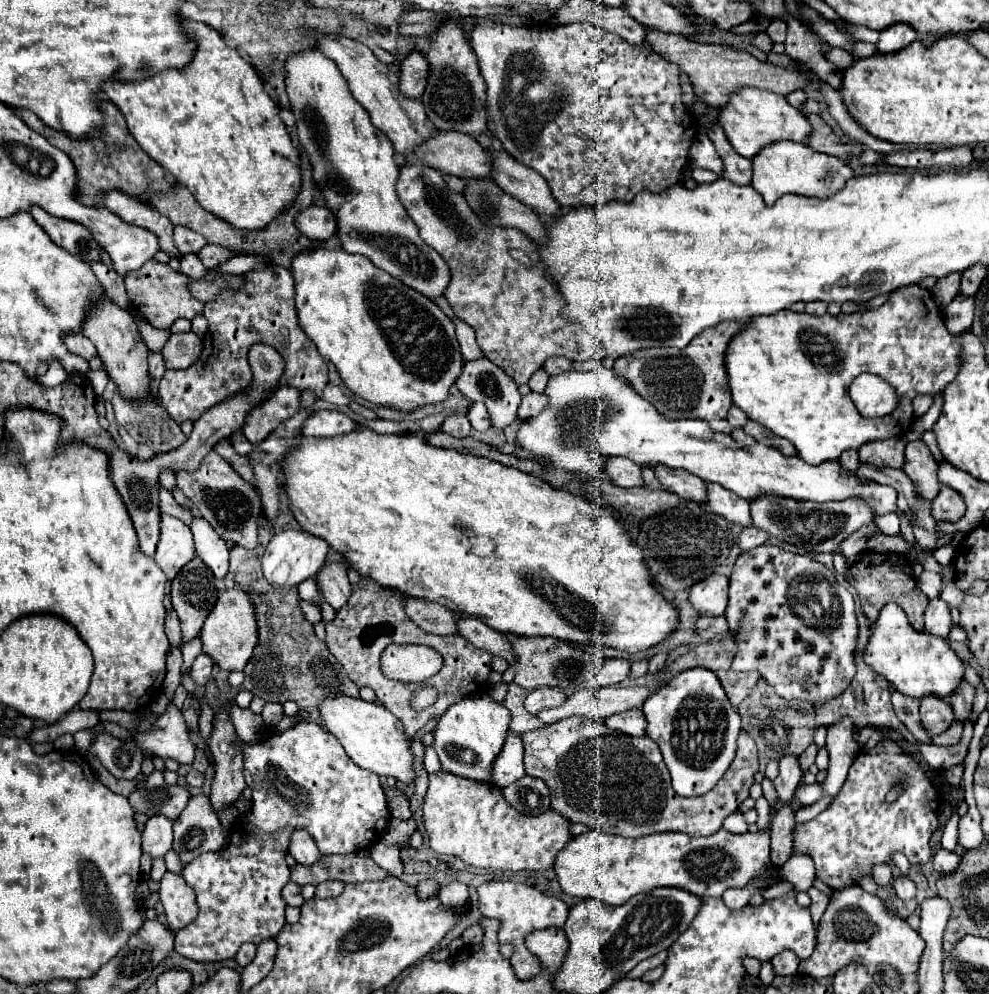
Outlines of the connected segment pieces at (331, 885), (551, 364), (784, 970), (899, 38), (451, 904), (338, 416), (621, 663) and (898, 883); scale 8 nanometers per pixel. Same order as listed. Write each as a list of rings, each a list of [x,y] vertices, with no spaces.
[[[323,882],[321,886],[315,886],[315,894],[321,898],[339,896],[343,892],[343,888],[345,888],[345,884],[341,884],[341,882]]]
[[[559,356],[559,358],[549,358],[543,368],[549,372],[549,376],[553,376],[553,374],[561,374],[561,372],[571,370],[571,366],[573,366],[573,362],[569,358]]]
[[[783,950],[779,952],[777,956],[771,958],[771,964],[773,964],[773,970],[777,976],[791,976],[797,972],[797,966],[799,966],[799,958],[789,952],[789,950]]]
[[[893,24],[887,30],[881,32],[879,38],[879,52],[899,52],[899,48],[907,48],[909,42],[913,42],[917,36],[917,32],[913,32],[913,28],[909,28],[909,24]]]
[[[453,880],[449,882],[447,886],[443,886],[439,890],[439,902],[445,906],[445,908],[451,908],[455,912],[463,912],[467,910],[469,906],[469,892],[467,892],[467,886]]]
[[[319,410],[311,418],[305,420],[303,436],[315,436],[315,438],[327,436],[329,438],[337,434],[349,434],[353,430],[357,430],[357,424],[345,414],[333,412],[333,410]]]
[[[605,660],[599,674],[593,680],[589,680],[585,686],[587,688],[601,688],[601,686],[619,684],[621,680],[625,680],[629,676],[629,666],[631,666],[629,660]]]
[[[897,876],[891,886],[893,886],[895,894],[897,894],[901,900],[911,900],[911,898],[915,898],[917,888],[915,888],[915,884],[913,884],[907,876]]]

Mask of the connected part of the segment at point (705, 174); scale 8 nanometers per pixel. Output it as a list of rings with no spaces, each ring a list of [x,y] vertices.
[[[693,168],[693,178],[695,178],[697,184],[711,184],[719,176],[715,172],[709,172],[709,170],[703,170],[703,168]]]

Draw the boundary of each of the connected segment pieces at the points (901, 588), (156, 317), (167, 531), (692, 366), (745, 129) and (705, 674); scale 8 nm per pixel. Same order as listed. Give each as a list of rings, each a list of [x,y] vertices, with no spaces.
[[[863,554],[861,560],[855,562],[849,568],[849,578],[851,578],[851,584],[855,586],[855,590],[859,594],[861,608],[863,608],[865,616],[871,622],[875,622],[877,620],[877,614],[881,612],[881,608],[885,604],[889,604],[889,602],[895,602],[907,614],[911,626],[917,632],[921,632],[923,630],[923,612],[927,608],[929,598],[919,590],[917,580],[915,578],[909,578],[909,576],[905,576],[901,572],[901,564],[897,562],[897,558],[893,554],[867,554],[867,556],[869,556],[869,566],[865,566],[865,554]]]
[[[149,260],[135,272],[135,278],[133,276],[127,278],[127,286],[131,286],[131,290],[127,292],[131,298],[131,304],[135,308],[139,306],[139,312],[145,314],[147,322],[153,328],[171,328],[175,320],[179,318],[191,320],[195,314],[203,312],[203,302],[195,300],[193,294],[189,292],[189,278],[185,278],[181,272],[171,270],[167,264]]]
[[[163,514],[161,516],[161,538],[155,552],[157,566],[167,574],[169,580],[195,558],[195,544],[191,530],[177,518]]]
[[[723,320],[717,328],[709,328],[709,332],[701,332],[701,336],[693,338],[687,348],[659,348],[659,354],[649,352],[633,352],[629,356],[621,356],[615,362],[615,372],[625,376],[631,386],[647,398],[661,414],[673,418],[701,418],[711,424],[717,432],[731,434],[733,426],[727,422],[727,412],[733,406],[729,396],[727,372],[725,372],[725,352],[735,334],[745,328],[747,320],[741,324],[733,324],[731,320]]]
[[[741,88],[731,96],[727,106],[723,106],[719,124],[723,126],[729,142],[743,158],[753,158],[763,146],[769,146],[779,140],[805,142],[811,136],[811,124],[805,114],[793,108],[785,96],[777,96],[773,92],[757,90],[757,88]]]
[[[689,668],[679,672],[675,676],[675,682],[661,686],[661,690],[653,692],[653,696],[645,700],[643,714],[647,718],[647,736],[655,740],[661,748],[663,760],[673,778],[675,792],[681,796],[701,796],[709,792],[733,762],[737,750],[737,736],[741,732],[741,716],[727,700],[725,690],[717,680],[717,674],[709,668]]]

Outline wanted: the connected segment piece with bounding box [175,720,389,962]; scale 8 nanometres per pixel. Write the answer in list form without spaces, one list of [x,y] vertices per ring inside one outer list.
[[[299,720],[297,726],[291,726],[287,728],[283,734],[273,734],[257,744],[243,744],[243,760],[245,760],[245,782],[251,786],[253,790],[253,796],[251,798],[252,809],[243,816],[241,815],[235,824],[230,836],[229,844],[223,848],[223,850],[217,850],[217,852],[203,852],[201,856],[197,856],[197,860],[191,860],[185,868],[183,868],[183,878],[185,882],[195,890],[197,894],[197,904],[199,904],[199,916],[195,922],[191,922],[187,928],[179,930],[175,934],[175,950],[185,956],[185,958],[191,958],[195,962],[219,962],[219,960],[225,960],[225,958],[233,958],[235,952],[239,950],[241,944],[245,942],[251,942],[251,944],[261,944],[263,940],[269,940],[269,938],[275,938],[279,934],[279,930],[283,928],[285,924],[285,900],[281,898],[281,890],[283,886],[290,881],[290,868],[285,861],[285,856],[288,852],[289,838],[291,838],[291,832],[295,830],[307,830],[311,834],[311,838],[315,840],[319,852],[323,854],[351,854],[351,852],[357,852],[357,850],[363,850],[367,848],[377,836],[381,838],[383,830],[387,828],[387,822],[389,822],[389,810],[387,810],[387,798],[385,798],[385,792],[383,792],[383,786],[379,782],[379,776],[375,772],[369,772],[369,770],[363,770],[359,768],[347,754],[345,750],[341,748],[339,740],[329,734],[327,730],[323,730],[319,724],[315,722],[309,722],[309,720]]]

